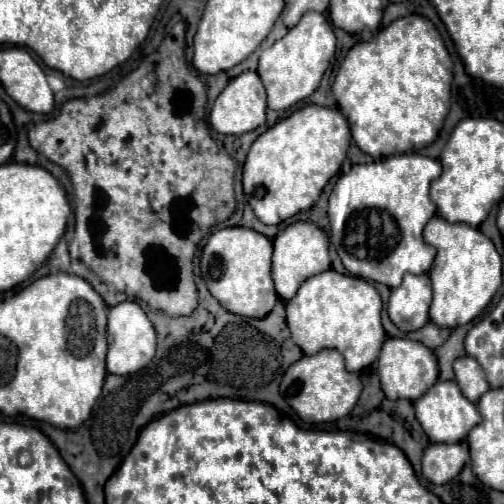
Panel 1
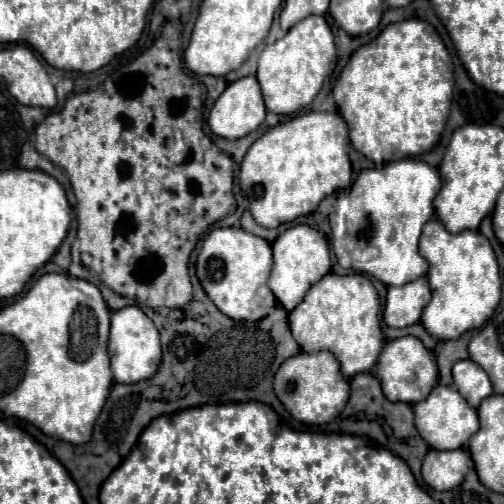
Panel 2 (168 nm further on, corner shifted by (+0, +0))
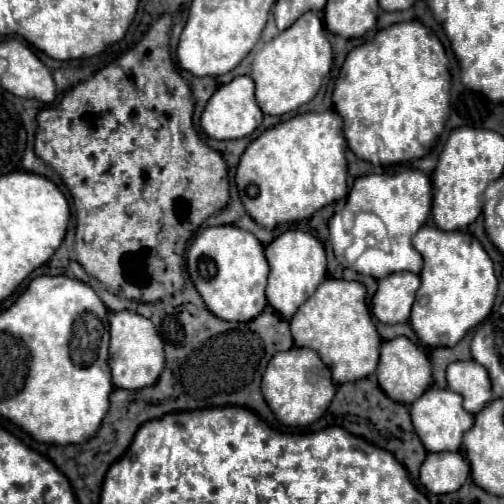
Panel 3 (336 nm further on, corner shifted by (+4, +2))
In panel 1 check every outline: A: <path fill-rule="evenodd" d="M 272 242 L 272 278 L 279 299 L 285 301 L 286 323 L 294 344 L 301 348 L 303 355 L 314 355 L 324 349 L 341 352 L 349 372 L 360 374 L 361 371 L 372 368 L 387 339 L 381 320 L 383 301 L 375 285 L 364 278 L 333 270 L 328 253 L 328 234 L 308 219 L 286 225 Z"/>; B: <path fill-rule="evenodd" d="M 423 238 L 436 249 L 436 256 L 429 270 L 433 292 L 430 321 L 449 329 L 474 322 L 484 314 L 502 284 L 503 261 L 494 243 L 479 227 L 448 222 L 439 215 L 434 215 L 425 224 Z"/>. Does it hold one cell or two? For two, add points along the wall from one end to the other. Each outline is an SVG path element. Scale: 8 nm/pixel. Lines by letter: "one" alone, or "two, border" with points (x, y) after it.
A: two, border (331, 267), (308, 277), (299, 286), (294, 295), (285, 301)
B: one

